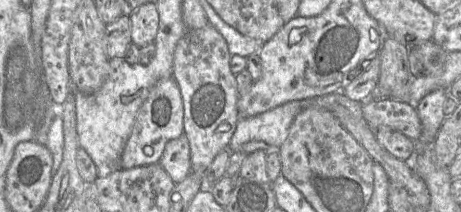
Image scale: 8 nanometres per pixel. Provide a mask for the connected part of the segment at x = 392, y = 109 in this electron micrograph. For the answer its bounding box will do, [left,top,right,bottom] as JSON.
[362,98,422,141]

